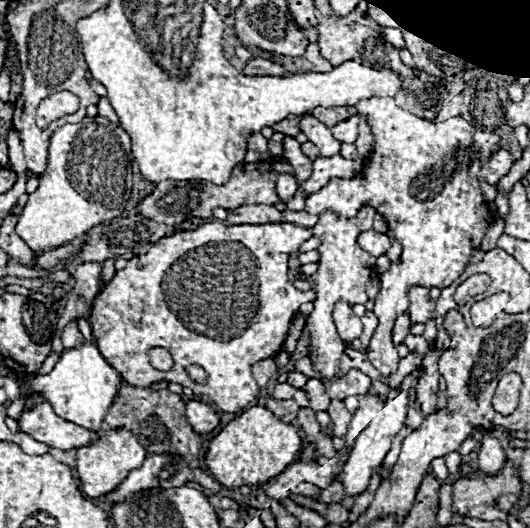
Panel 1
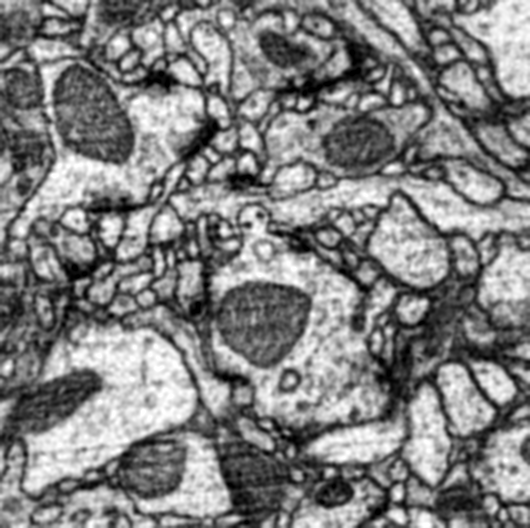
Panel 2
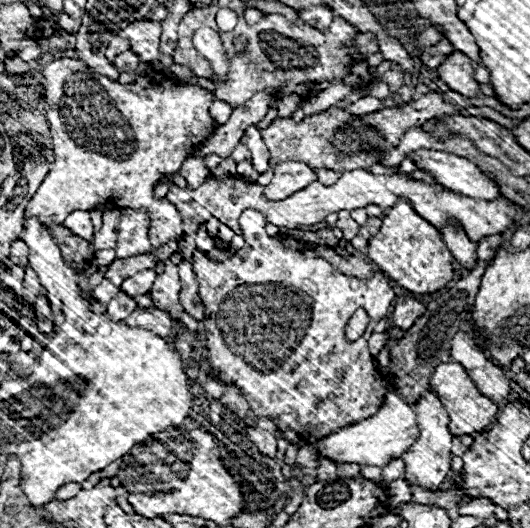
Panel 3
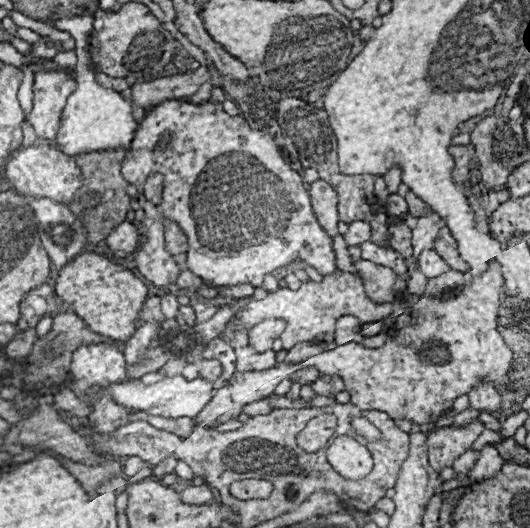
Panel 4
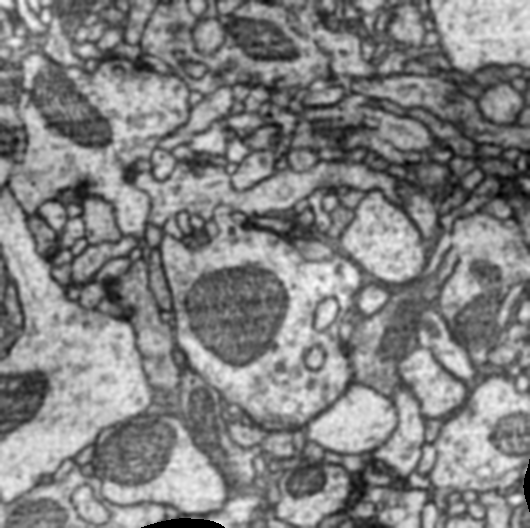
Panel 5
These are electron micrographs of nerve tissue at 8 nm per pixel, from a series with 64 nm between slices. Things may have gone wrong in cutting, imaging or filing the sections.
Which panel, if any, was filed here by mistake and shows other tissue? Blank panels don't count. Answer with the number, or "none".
none

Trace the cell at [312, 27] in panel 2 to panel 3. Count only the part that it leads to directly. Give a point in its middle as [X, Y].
[319, 17]

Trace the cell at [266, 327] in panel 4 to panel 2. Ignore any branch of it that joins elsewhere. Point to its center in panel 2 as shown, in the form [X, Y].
[298, 177]

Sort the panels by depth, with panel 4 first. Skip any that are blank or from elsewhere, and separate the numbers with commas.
4, 1, 5, 3, 2

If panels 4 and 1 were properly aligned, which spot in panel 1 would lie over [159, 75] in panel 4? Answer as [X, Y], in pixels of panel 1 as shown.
[64, 314]

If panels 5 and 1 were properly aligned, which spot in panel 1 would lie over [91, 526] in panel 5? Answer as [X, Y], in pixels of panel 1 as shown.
[35, 102]

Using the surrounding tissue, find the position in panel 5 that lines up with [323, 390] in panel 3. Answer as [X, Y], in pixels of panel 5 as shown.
[295, 377]

